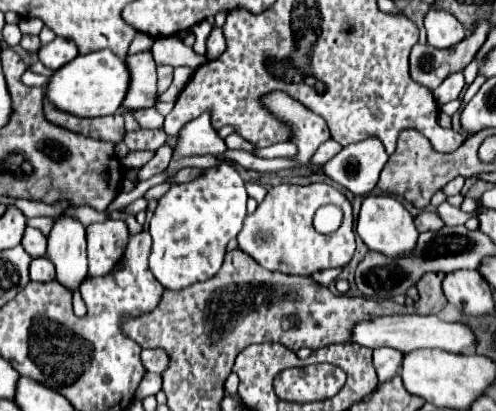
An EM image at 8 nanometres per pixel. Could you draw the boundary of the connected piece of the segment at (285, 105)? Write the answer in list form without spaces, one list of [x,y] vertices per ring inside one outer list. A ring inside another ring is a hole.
[[[270,91],[260,101],[276,119],[292,127],[292,139],[288,141],[298,147],[298,153],[290,159],[300,165],[310,163],[312,155],[316,153],[316,147],[330,139],[324,119],[308,107],[304,107],[300,101],[286,95],[284,91]]]

